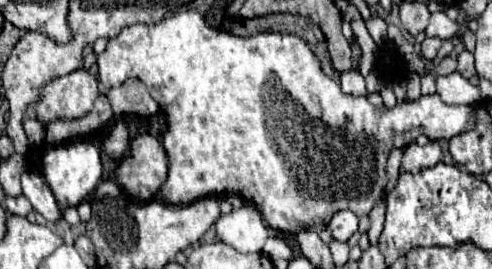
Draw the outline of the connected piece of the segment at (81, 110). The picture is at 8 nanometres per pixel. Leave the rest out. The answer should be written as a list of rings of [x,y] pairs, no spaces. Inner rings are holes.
[[[74,71],[40,91],[37,119],[47,125],[56,119],[74,119],[86,115],[98,97],[98,81],[86,71]]]

